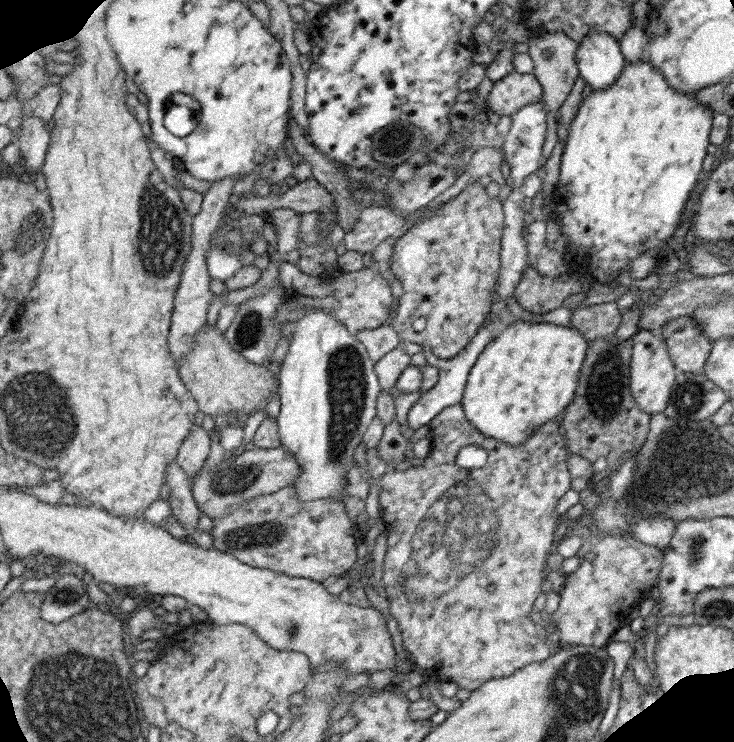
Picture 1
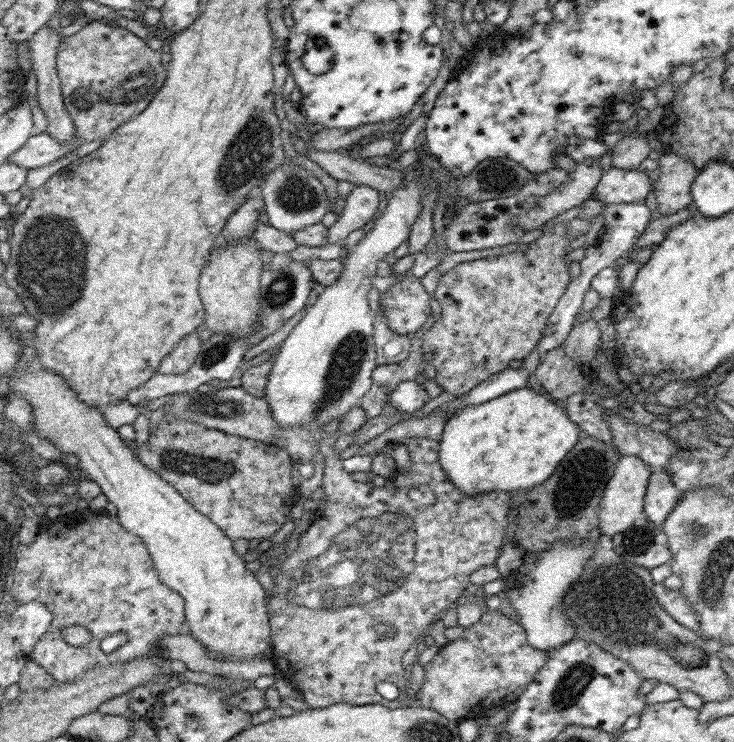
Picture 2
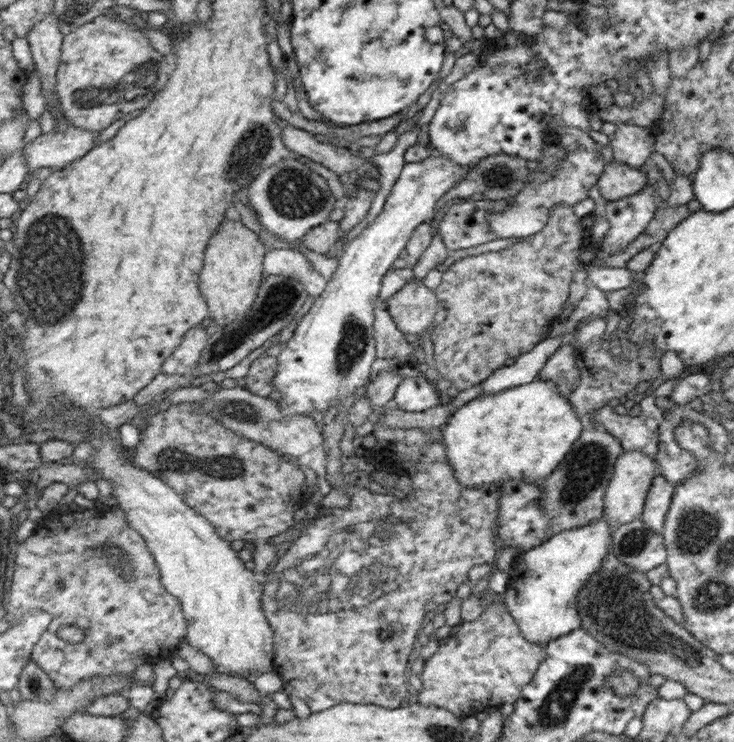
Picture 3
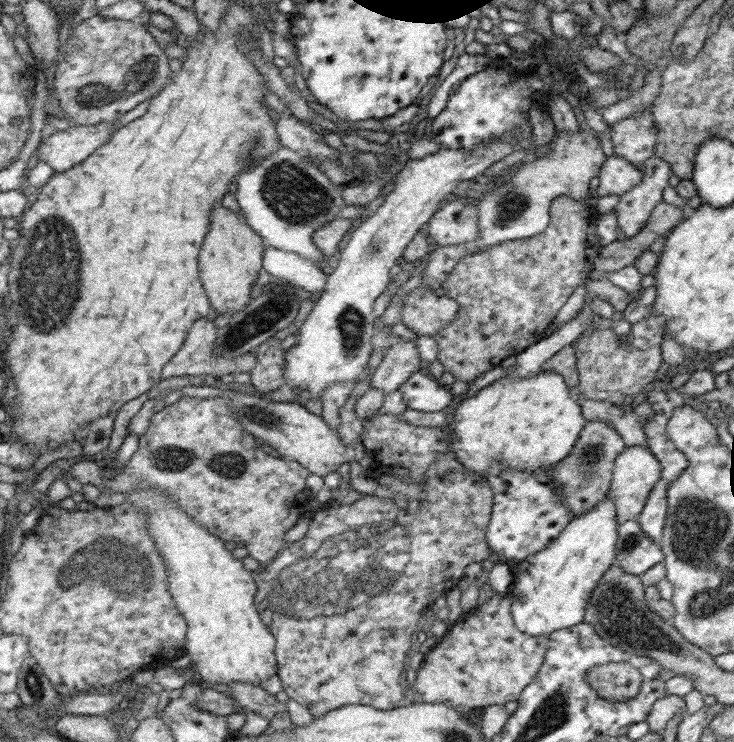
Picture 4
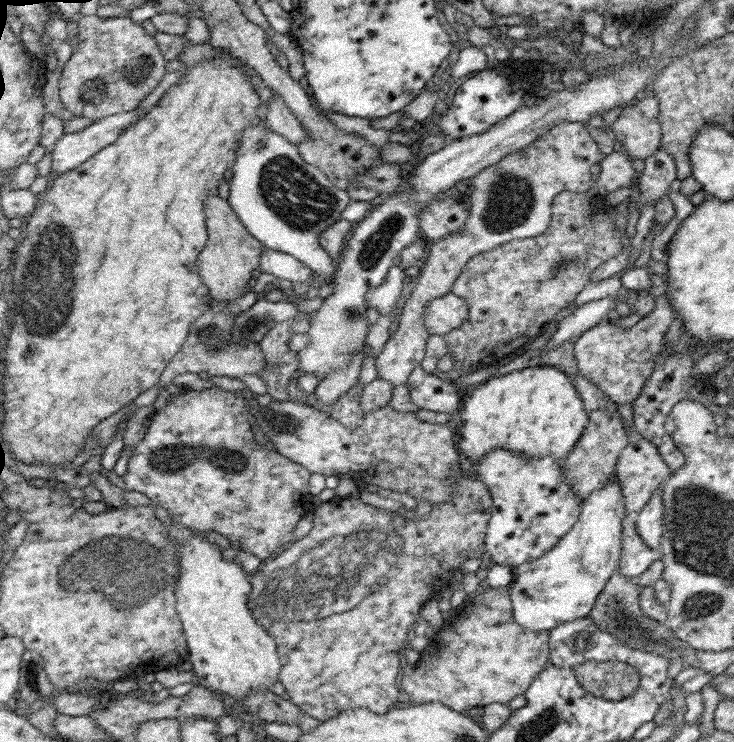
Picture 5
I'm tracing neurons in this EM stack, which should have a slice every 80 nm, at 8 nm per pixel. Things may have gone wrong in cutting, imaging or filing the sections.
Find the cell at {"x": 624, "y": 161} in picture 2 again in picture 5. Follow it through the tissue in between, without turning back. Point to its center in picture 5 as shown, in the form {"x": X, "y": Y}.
{"x": 638, "y": 129}

